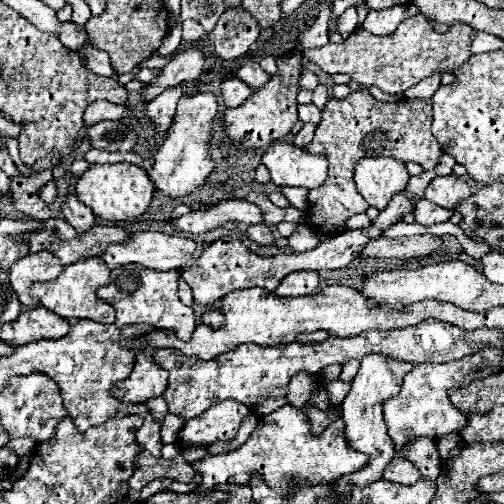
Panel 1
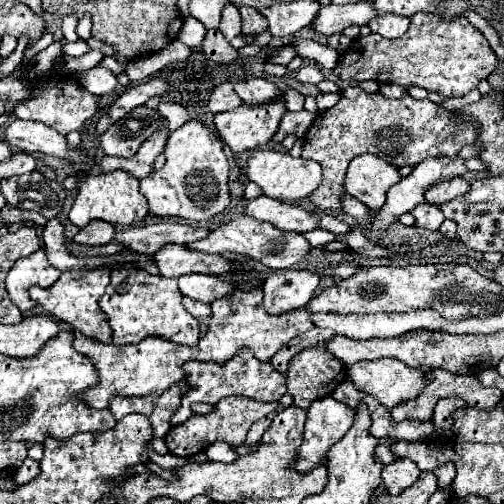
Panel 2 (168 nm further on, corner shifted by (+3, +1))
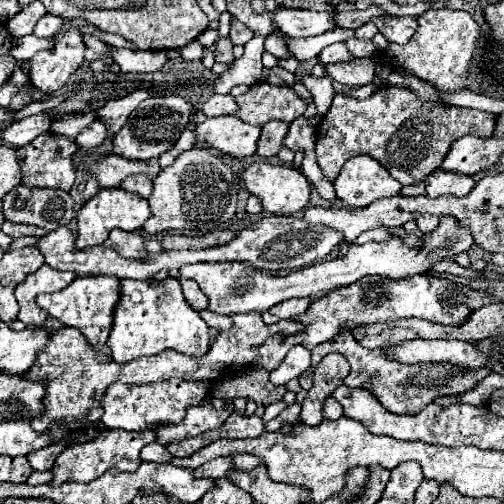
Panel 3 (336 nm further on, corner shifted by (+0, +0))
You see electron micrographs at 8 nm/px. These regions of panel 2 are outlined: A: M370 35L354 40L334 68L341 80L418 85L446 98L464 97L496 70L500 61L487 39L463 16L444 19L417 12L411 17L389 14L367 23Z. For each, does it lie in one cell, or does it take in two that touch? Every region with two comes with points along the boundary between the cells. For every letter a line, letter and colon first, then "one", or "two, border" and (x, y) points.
A: two, border (410, 17), (408, 27), (398, 37), (387, 38), (378, 33), (371, 32)

